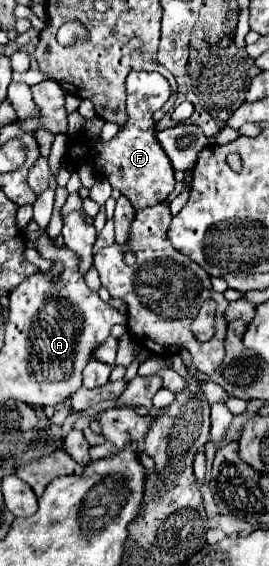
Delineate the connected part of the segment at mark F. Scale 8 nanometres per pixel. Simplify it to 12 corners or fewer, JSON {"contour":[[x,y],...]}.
{"contour":[[161,73],[127,79],[127,121],[111,141],[71,141],[135,209],[163,203],[175,169],[155,137]]}

